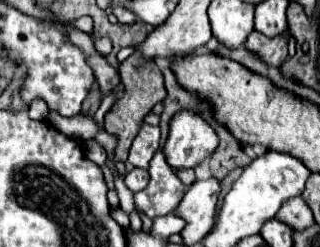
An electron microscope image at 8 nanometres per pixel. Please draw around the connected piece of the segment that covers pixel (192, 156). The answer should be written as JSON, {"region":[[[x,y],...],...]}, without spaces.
{"region":[[[181,111],[171,119],[163,155],[173,169],[195,169],[215,153],[217,145],[215,131],[199,115]]]}

